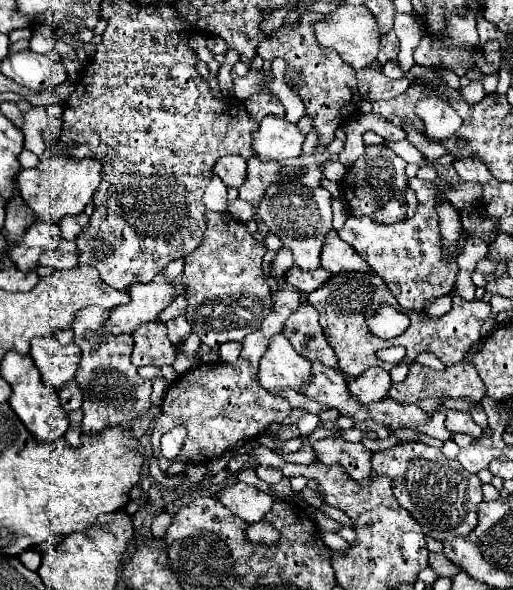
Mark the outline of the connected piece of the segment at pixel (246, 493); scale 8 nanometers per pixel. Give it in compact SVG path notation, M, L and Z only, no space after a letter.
M235 482L231 486L227 486L219 498L235 516L239 516L241 520L253 524L265 518L265 514L271 512L273 506L273 498L255 488L255 486L247 486L243 482Z

